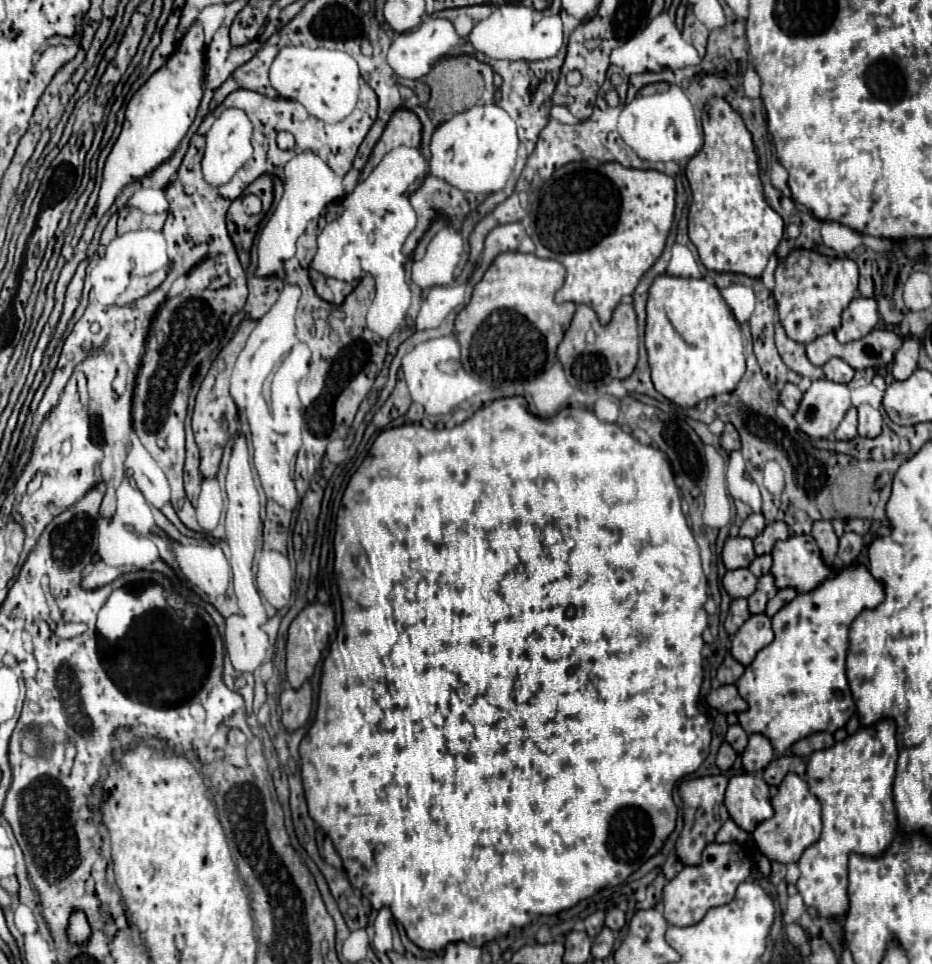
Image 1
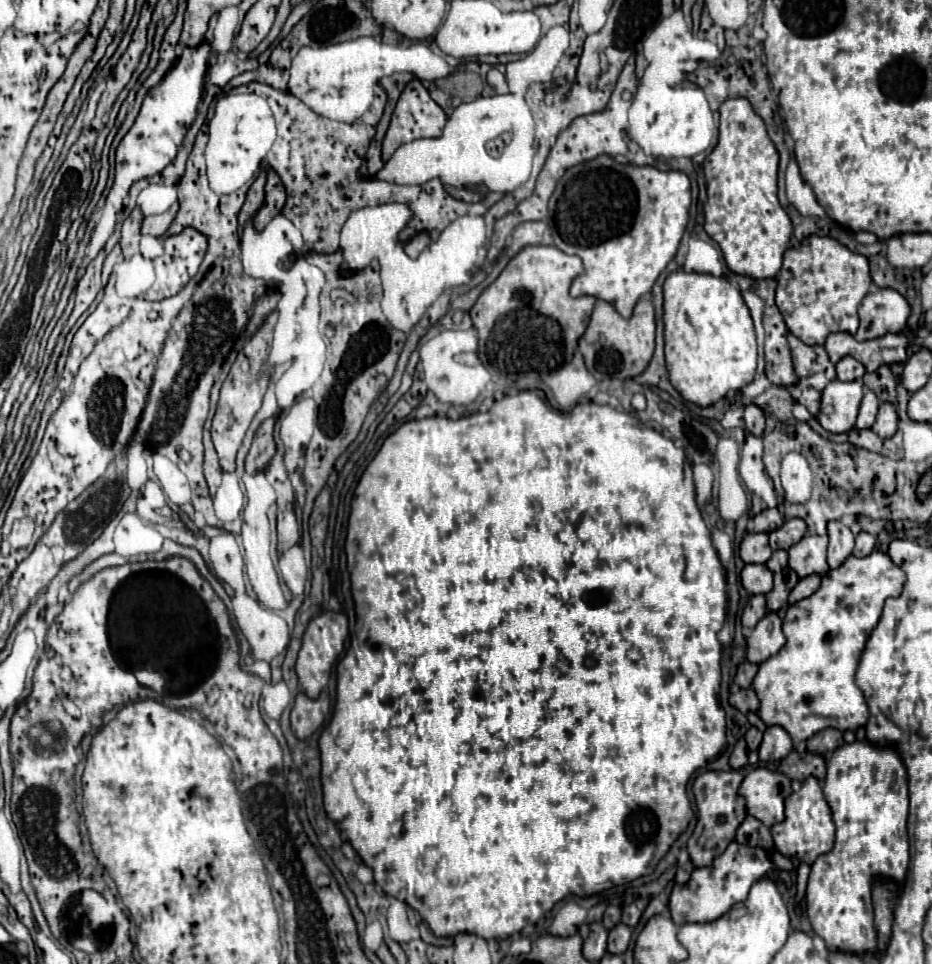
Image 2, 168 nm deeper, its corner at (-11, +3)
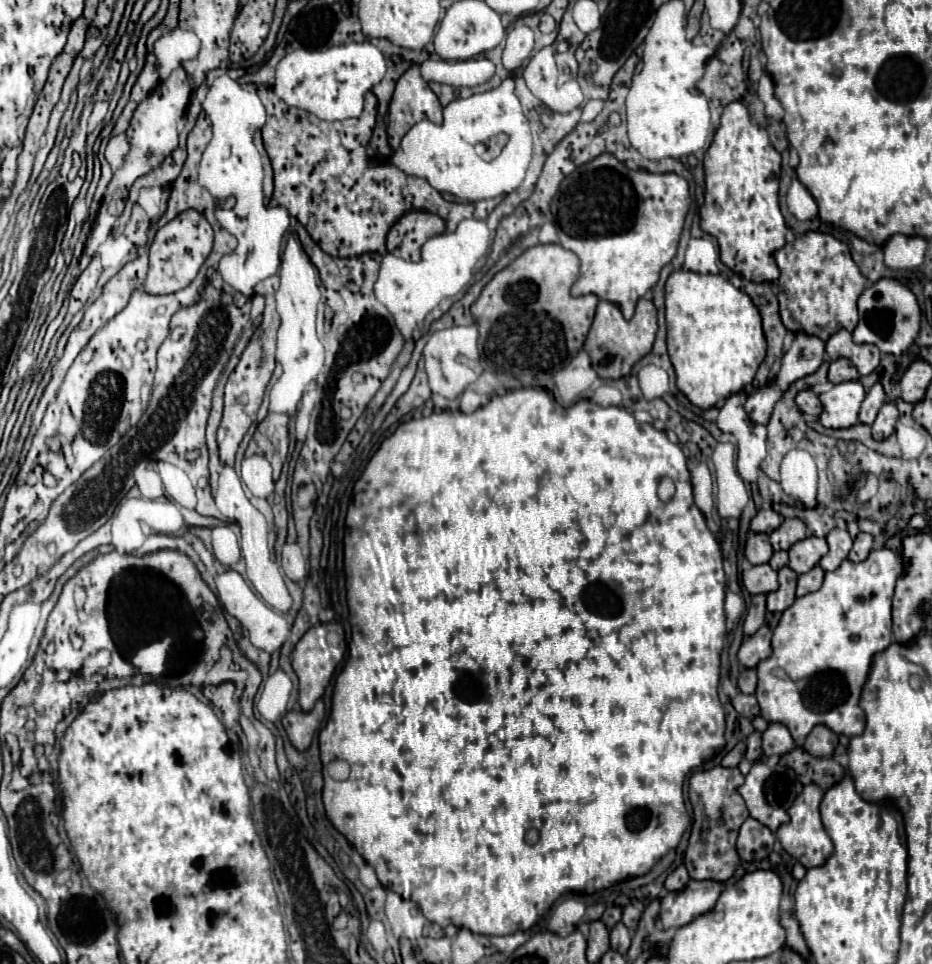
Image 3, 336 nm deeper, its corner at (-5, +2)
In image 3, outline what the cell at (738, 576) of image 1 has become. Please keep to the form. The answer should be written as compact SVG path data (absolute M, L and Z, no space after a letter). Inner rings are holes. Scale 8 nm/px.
M764 563L764 565L754 565L742 573L742 585L750 595L756 593L770 593L778 589L778 579L776 571Z

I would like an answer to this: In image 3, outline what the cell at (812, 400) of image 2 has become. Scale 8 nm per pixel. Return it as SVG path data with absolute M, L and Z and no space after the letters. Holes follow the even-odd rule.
M804 389L804 391L800 391L796 395L796 405L806 415L820 415L820 409L822 409L818 395L814 391L810 391L810 389Z

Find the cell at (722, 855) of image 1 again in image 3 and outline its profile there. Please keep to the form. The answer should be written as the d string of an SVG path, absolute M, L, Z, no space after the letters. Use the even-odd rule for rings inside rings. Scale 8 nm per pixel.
M690 879L682 891L666 893L662 897L662 907L660 907L660 919L664 927L678 929L694 921L696 917L710 913L724 889L726 883L720 881Z

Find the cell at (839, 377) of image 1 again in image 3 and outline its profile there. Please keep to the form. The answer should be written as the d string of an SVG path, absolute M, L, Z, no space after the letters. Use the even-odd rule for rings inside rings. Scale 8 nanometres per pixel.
M834 359L830 363L830 371L828 371L828 379L830 383L844 383L844 381L856 381L860 375L856 371L856 367L848 361L848 359Z

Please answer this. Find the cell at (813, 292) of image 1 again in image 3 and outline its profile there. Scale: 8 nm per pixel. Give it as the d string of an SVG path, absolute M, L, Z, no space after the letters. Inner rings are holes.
M810 231L810 233L796 237L794 243L786 243L780 251L774 253L774 259L780 269L780 277L778 277L780 317L782 317L782 323L788 331L814 335L822 341L826 341L832 333L836 333L840 329L854 331L854 327L858 325L856 299L860 297L860 293L866 287L866 277L860 273L858 265L850 257L850 249L842 241L838 241L826 233Z

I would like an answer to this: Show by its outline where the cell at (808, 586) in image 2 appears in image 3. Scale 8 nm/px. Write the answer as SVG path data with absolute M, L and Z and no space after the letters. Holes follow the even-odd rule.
M816 565L816 567L810 569L808 573L800 575L800 577L798 577L798 587L796 587L796 597L802 597L802 595L806 595L806 593L810 593L810 591L820 589L822 579L824 579L824 571L820 569L820 565Z

